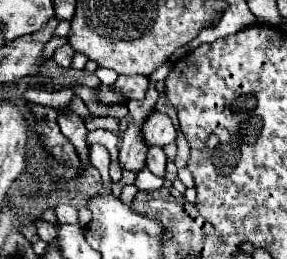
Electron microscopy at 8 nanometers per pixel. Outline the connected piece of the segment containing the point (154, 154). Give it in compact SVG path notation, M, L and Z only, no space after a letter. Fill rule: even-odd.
M150 146L150 150L148 150L148 160L146 160L146 168L148 168L150 172L154 172L156 176L164 176L166 160L168 160L168 158L166 158L162 146Z

